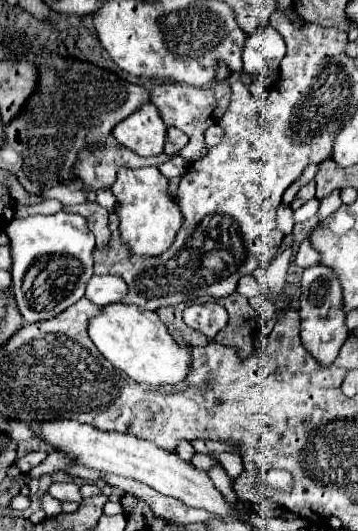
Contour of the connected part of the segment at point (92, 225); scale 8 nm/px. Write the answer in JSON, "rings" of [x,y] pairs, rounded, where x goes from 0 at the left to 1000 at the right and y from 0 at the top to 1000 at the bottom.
{"rings":[[[240,380],[223,388],[190,388],[184,399],[212,399],[246,411],[246,429],[268,444],[268,463],[296,467],[307,456],[307,433],[302,433],[302,395],[285,392],[274,380]]]}

